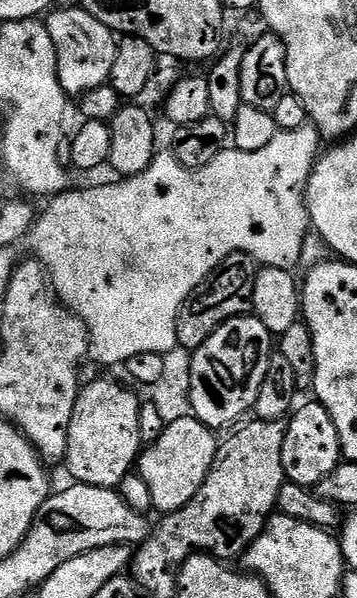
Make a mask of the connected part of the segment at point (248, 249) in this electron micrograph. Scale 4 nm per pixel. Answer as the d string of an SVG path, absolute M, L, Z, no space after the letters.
M305 125L289 131L277 130L274 141L265 145L254 153L246 153L235 149L225 149L210 161L210 165L200 167L196 171L186 169L170 153L158 153L152 158L152 164L142 173L121 178L120 183L104 183L101 187L80 187L77 191L67 189L60 195L49 198L42 210L35 216L32 224L30 240L32 239L31 254L35 256L41 267L55 298L64 307L84 323L88 330L88 354L89 360L101 363L104 367L123 365L126 357L134 357L138 353L158 353L167 356L168 351L177 350L176 341L176 315L180 307L190 297L190 293L207 279L209 273L225 259L227 255L243 255L249 260L257 259L260 267L291 268L291 263L300 259L304 251L304 238L310 235L310 220L308 217L308 204L306 202L306 188L312 167L321 154L322 136L317 127Z

